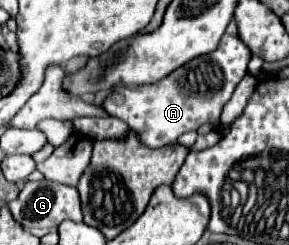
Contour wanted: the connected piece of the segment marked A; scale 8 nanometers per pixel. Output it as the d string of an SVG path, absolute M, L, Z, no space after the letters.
M225 34L217 50L187 62L187 66L173 70L167 74L167 78L161 78L155 84L115 88L113 94L105 98L103 108L109 112L109 116L127 122L127 126L137 134L139 142L149 148L161 148L173 144L181 134L197 130L203 124L221 124L221 110L231 98L235 86L247 74L249 60L249 48L237 36Z

